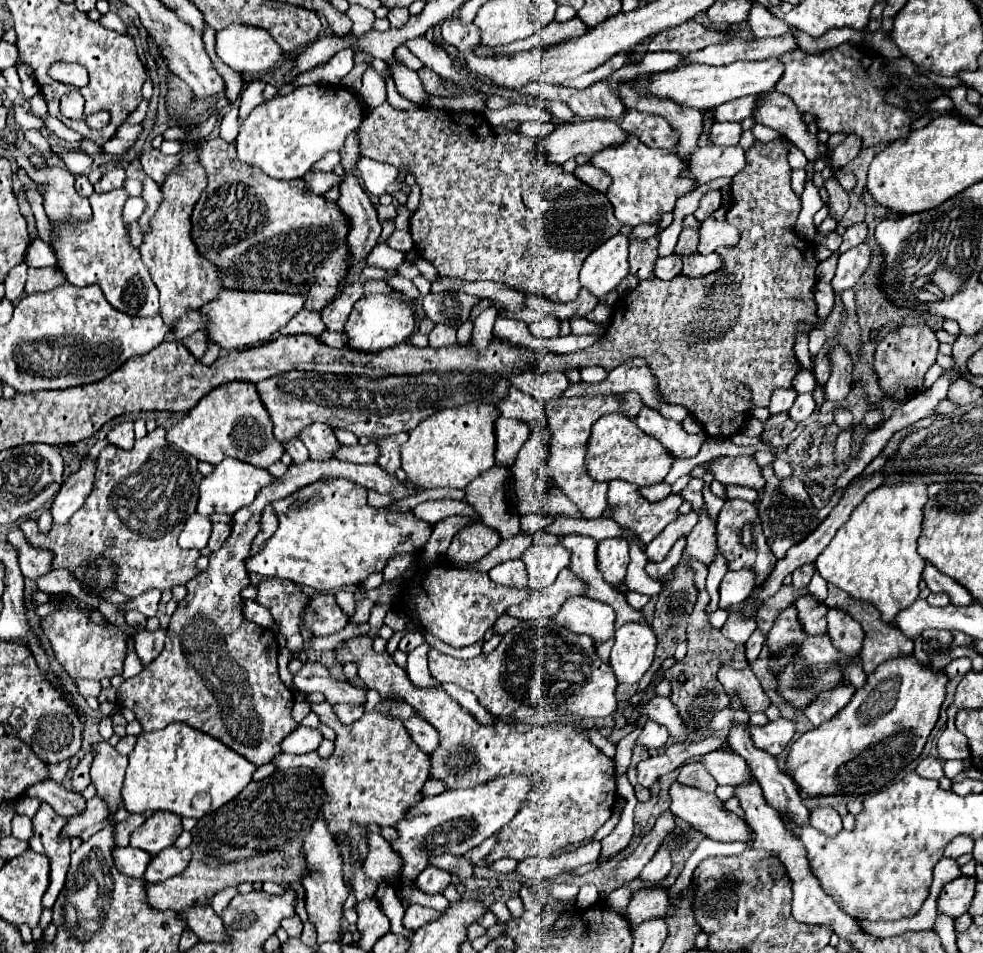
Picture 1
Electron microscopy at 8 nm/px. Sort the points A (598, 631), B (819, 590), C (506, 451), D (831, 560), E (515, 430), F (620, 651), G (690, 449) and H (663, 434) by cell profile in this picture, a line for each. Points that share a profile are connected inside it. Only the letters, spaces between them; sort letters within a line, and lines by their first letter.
A
B
C E
D
F
G H

